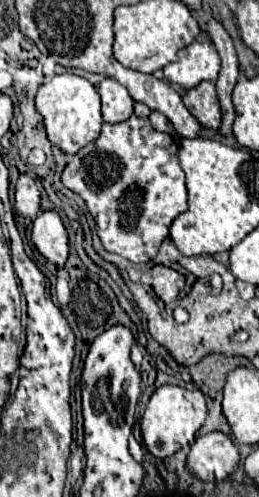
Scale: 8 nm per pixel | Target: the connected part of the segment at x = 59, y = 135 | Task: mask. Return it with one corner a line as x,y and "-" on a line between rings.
74,73
54,75
48,83
44,83
36,95
36,111
42,115
44,131
50,143
60,147
68,155
74,155
100,135
102,113
98,91
88,79
78,77

